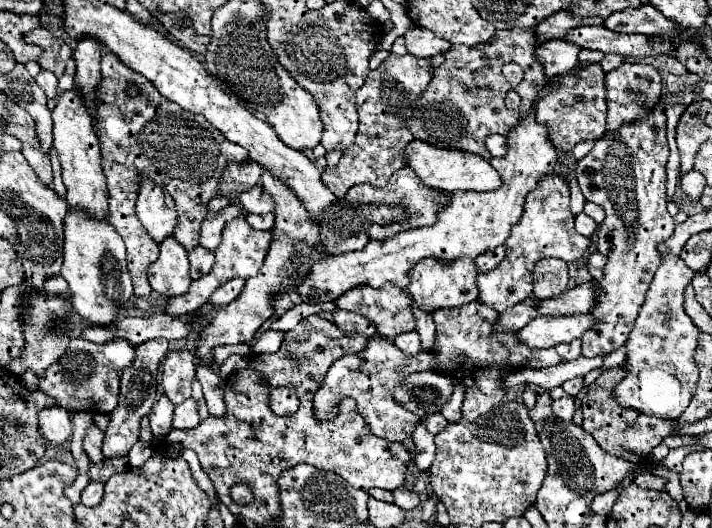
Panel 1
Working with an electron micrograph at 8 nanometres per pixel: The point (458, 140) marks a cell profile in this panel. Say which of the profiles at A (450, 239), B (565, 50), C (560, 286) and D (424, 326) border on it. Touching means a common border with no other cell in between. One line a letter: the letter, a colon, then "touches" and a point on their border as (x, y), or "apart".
A: touches (520, 120)
B: touches (539, 62)
C: apart
D: apart

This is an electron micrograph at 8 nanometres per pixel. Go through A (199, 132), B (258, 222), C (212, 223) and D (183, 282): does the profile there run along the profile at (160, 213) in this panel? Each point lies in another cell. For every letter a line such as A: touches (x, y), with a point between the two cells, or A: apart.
A: touches (137, 215)
B: apart
C: apart
D: touches (166, 236)

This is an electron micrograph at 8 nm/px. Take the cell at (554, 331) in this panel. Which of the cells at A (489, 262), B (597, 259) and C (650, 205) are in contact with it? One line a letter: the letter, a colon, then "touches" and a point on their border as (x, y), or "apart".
A: apart
B: apart
C: touches (592, 324)

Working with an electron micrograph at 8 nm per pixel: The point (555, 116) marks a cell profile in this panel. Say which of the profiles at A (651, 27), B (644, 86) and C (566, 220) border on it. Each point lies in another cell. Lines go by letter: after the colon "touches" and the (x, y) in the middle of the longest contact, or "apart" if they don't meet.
A: apart
B: touches (605, 104)
C: apart

